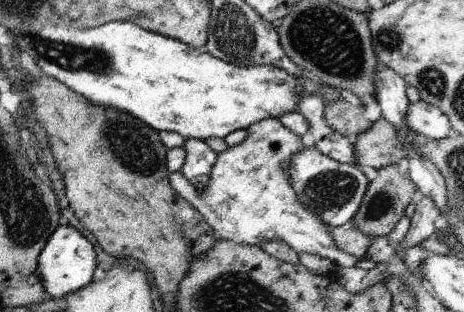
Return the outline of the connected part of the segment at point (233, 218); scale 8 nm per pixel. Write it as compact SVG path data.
M271 118L258 122L246 131L248 137L240 145L228 146L227 151L217 156L208 182L202 190L195 187L181 171L169 174L170 184L199 213L202 213L202 216L214 229L213 234L217 240L231 240L246 246L260 245L265 240L284 241L298 254L307 252L330 259L336 265L336 268L355 266L358 259L336 247L331 234L333 228L322 219L317 218L307 207L303 208L294 192L294 187L291 185L289 174L284 169L284 165L290 160L291 156L297 155L298 151L305 148L294 128L291 129L283 125L279 119Z

